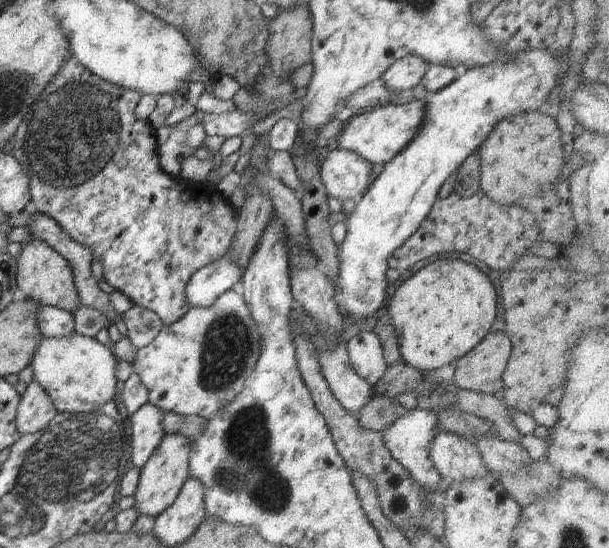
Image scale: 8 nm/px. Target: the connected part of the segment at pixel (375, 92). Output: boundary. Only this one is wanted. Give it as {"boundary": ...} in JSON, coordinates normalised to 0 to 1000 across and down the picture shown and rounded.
{"boundary":[[[624,142],[580,168],[568,188],[568,195],[578,197],[585,204],[594,201],[594,197],[626,195],[637,188],[658,192],[668,181],[668,175],[662,170],[644,168]]]}

